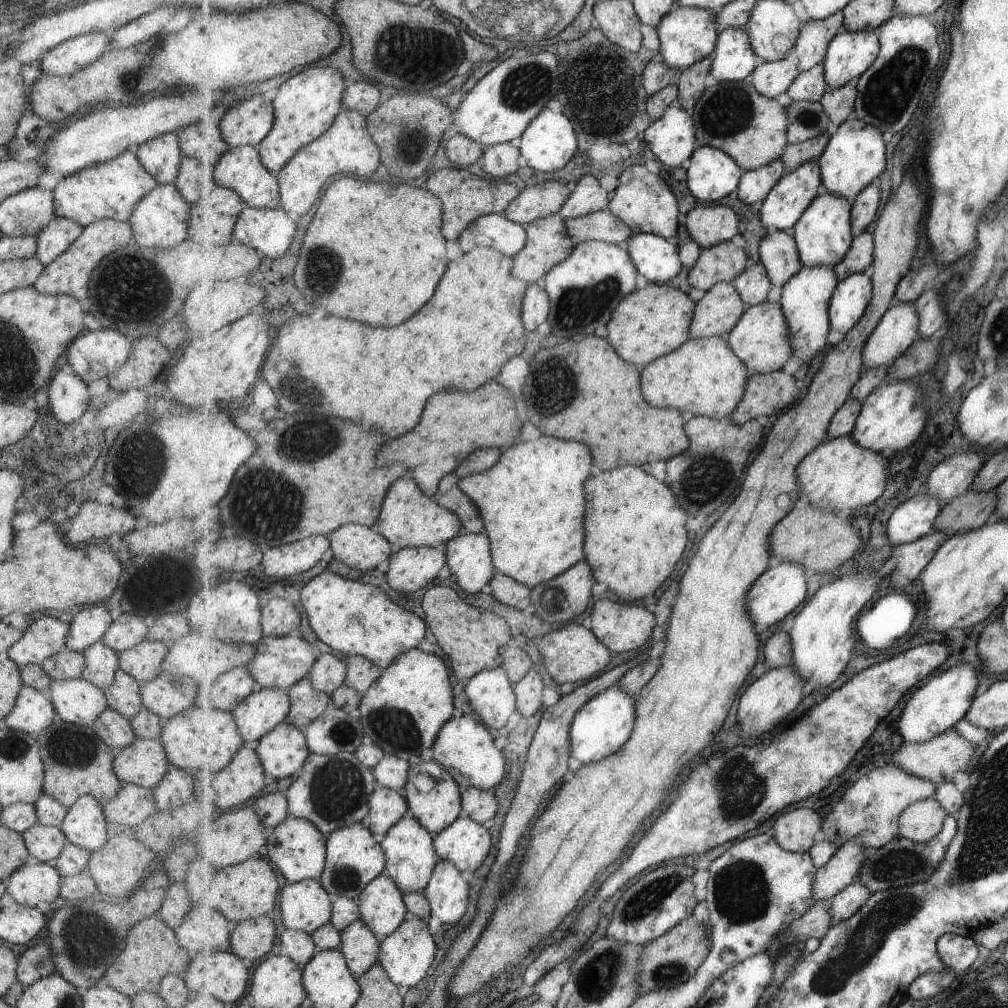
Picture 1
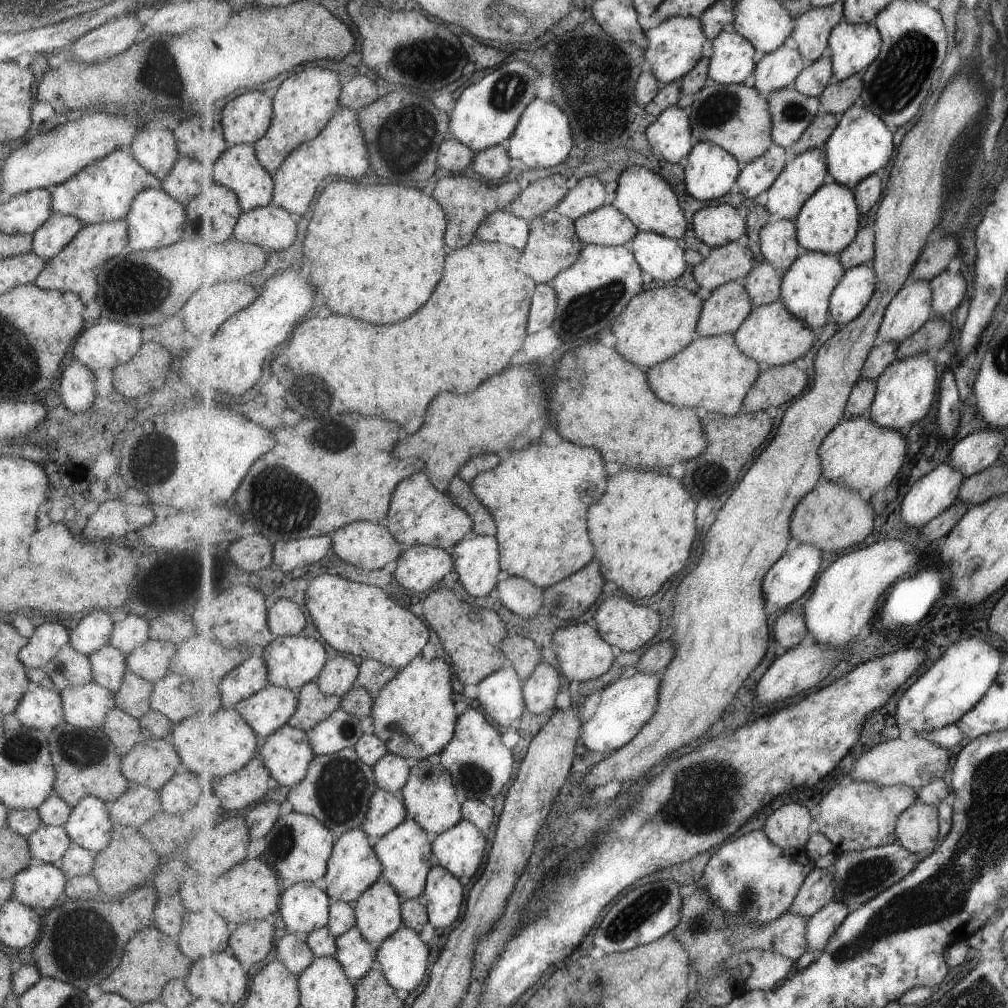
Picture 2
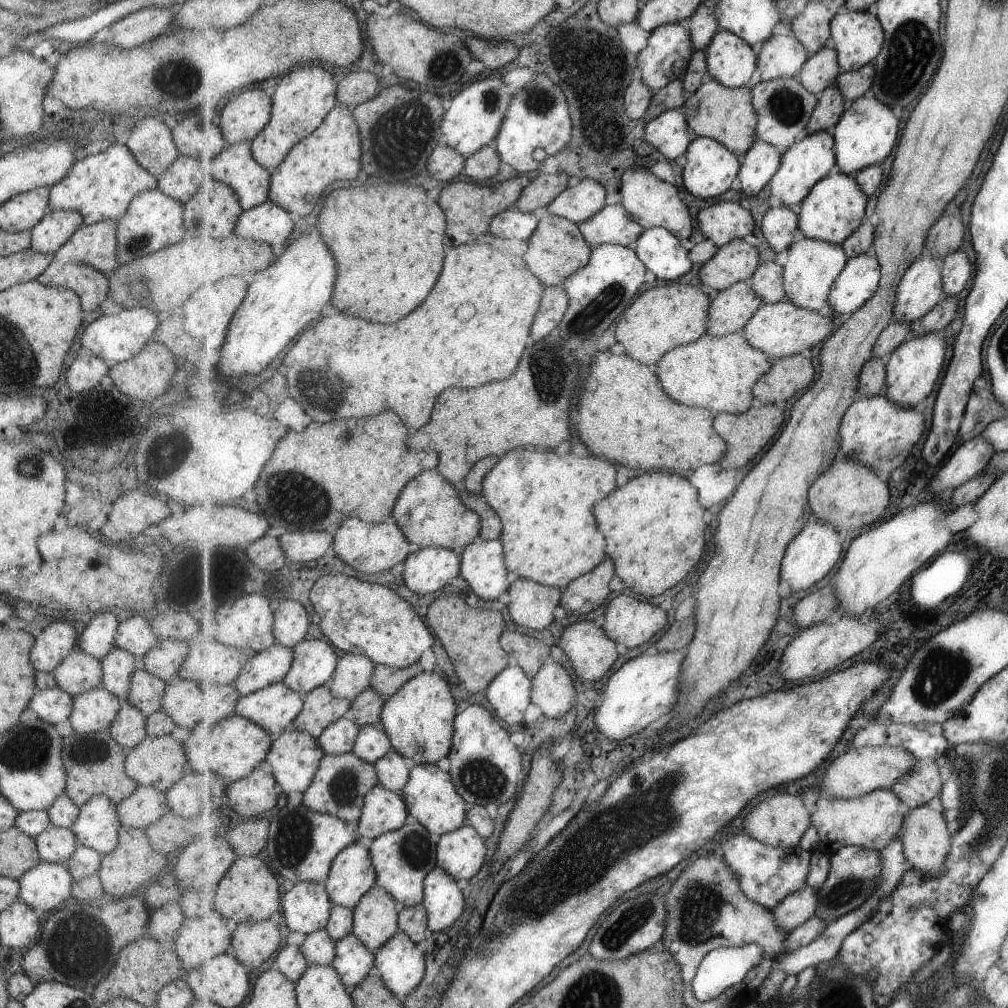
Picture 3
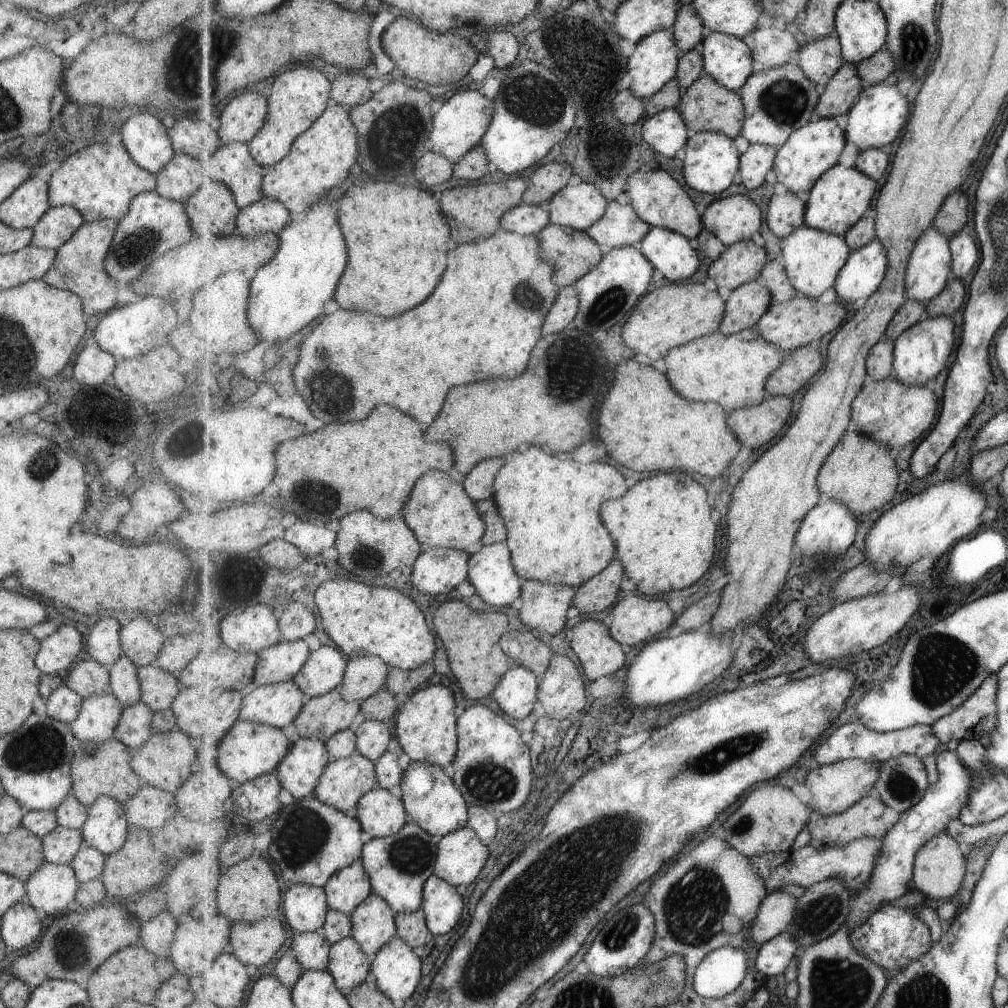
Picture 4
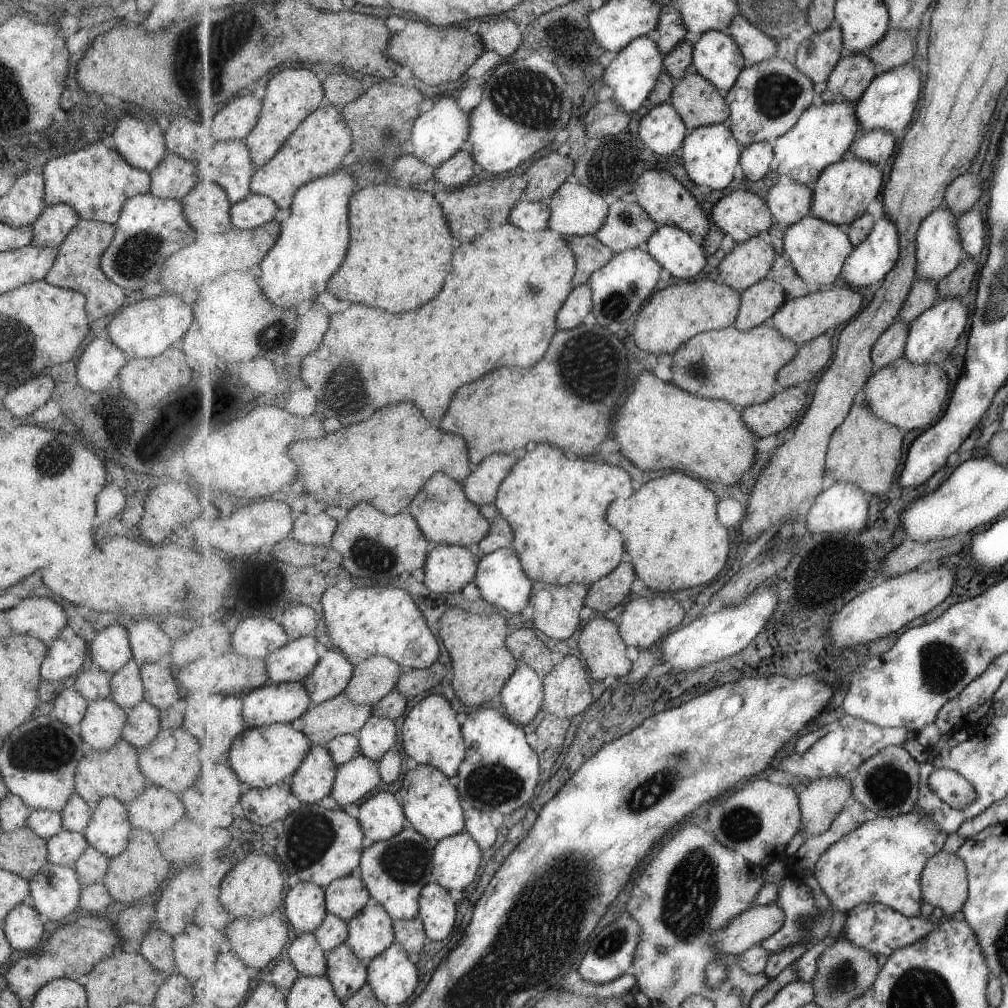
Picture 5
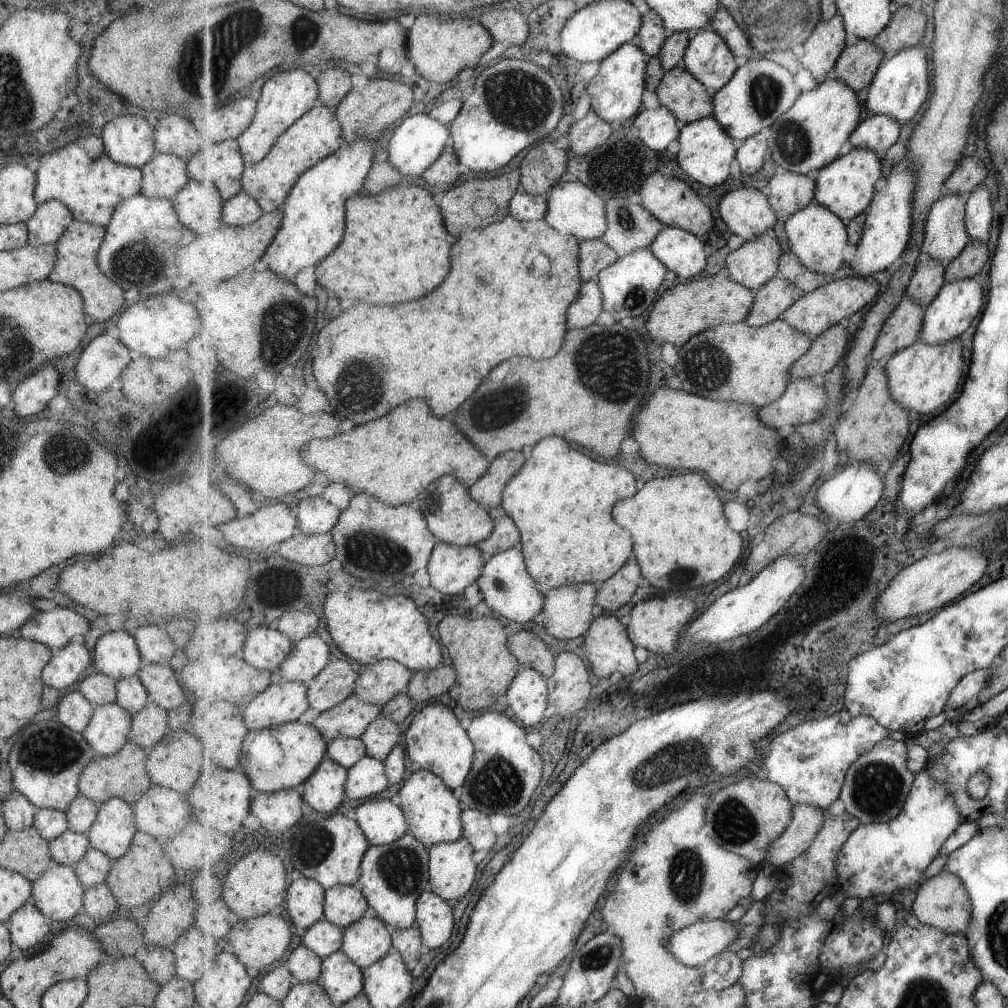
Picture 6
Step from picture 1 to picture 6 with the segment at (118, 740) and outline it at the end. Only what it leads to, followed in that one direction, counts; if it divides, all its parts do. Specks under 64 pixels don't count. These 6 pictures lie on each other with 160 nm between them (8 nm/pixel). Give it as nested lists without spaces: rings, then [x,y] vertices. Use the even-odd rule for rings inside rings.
[[[147,702],[141,710],[131,715],[126,738],[142,749],[148,750],[168,731],[166,710]]]

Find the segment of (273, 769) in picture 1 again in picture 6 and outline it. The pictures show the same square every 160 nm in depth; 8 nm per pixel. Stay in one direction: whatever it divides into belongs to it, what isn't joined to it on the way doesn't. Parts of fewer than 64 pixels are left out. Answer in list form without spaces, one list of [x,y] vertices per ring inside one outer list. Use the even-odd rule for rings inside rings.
[[[329,756],[322,760],[316,771],[303,784],[301,791],[314,813],[329,814],[345,802],[348,768]]]

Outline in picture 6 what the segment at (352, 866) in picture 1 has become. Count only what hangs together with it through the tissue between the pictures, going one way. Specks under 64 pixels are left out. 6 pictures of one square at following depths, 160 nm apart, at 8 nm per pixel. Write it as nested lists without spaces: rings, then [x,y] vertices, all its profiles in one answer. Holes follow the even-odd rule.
[[[338,884],[326,890],[325,918],[343,930],[371,913],[366,894],[360,886]]]

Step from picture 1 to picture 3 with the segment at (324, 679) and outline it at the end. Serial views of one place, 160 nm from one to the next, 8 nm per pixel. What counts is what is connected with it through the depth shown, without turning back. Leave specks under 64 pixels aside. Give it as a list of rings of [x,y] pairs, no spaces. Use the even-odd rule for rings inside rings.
[[[345,653],[327,685],[335,698],[354,701],[370,687],[376,666],[376,662],[366,656]]]

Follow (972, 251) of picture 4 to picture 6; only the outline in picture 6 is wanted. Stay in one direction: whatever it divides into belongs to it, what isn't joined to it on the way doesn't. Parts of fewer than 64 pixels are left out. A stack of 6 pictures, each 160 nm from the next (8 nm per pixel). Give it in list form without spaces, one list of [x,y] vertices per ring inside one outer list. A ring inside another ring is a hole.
[[[985,185],[977,187],[966,197],[966,227],[971,238],[986,243],[993,226],[992,192]]]

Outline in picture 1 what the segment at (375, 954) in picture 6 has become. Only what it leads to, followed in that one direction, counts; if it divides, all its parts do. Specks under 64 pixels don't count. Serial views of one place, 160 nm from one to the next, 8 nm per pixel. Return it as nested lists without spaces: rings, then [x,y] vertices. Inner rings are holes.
[[[379,875],[369,883],[357,901],[361,919],[379,939],[393,934],[410,914],[402,890],[390,876]]]

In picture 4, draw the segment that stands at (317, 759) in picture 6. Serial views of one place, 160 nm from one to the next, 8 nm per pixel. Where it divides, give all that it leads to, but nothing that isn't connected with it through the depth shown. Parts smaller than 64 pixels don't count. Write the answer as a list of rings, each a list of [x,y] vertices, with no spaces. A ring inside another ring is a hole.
[[[239,720],[223,737],[222,743],[218,744],[218,756],[214,763],[219,765],[231,780],[243,784],[257,780],[259,776],[275,773],[293,744],[295,742],[289,740],[281,728]]]

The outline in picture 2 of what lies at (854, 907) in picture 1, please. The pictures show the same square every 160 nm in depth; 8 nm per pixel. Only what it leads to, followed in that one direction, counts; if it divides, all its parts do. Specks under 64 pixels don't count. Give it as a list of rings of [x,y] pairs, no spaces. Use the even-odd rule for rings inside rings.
[[[841,899],[831,901],[817,914],[809,918],[807,923],[807,951],[819,957],[832,934],[843,924],[843,921],[851,914],[847,903]]]

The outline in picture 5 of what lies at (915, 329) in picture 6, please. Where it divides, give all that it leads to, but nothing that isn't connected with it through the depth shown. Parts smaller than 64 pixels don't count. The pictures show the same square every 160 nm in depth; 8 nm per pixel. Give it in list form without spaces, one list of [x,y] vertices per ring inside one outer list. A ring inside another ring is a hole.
[[[900,317],[891,324],[891,327],[882,335],[882,339],[875,344],[872,356],[875,370],[887,368],[905,356],[909,332],[911,332],[911,324],[903,322]]]

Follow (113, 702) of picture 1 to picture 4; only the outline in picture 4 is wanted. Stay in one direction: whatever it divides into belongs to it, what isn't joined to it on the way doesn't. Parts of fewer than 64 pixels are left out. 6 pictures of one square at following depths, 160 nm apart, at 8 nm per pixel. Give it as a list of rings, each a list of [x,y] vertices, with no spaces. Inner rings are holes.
[[[151,664],[138,666],[136,675],[139,701],[152,713],[169,707],[175,695],[181,690],[175,675]]]

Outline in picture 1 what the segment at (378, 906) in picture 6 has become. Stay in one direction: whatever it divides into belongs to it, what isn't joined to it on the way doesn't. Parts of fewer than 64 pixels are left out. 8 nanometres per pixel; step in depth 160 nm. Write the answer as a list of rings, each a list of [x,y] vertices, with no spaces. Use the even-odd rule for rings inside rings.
[[[415,816],[402,818],[386,835],[380,839],[387,855],[386,871],[383,875],[390,876],[399,885],[403,894],[424,891],[430,883],[435,867],[440,861],[435,852],[434,835],[431,834]]]

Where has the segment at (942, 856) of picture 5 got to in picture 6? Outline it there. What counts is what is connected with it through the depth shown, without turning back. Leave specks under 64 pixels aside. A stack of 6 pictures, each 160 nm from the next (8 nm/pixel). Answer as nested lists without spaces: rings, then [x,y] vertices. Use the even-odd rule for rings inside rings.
[[[943,869],[919,886],[911,912],[923,925],[928,924],[943,929],[946,933],[965,933],[972,917],[970,892],[961,878]]]

